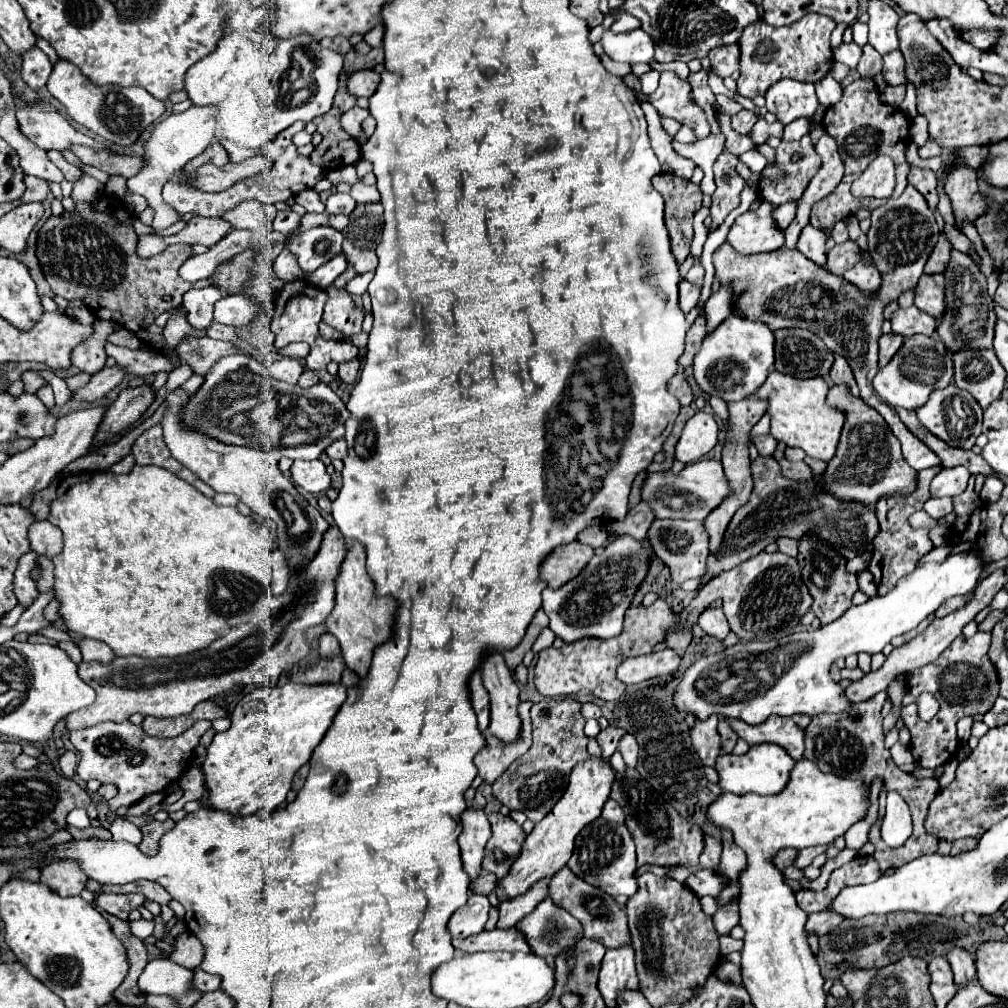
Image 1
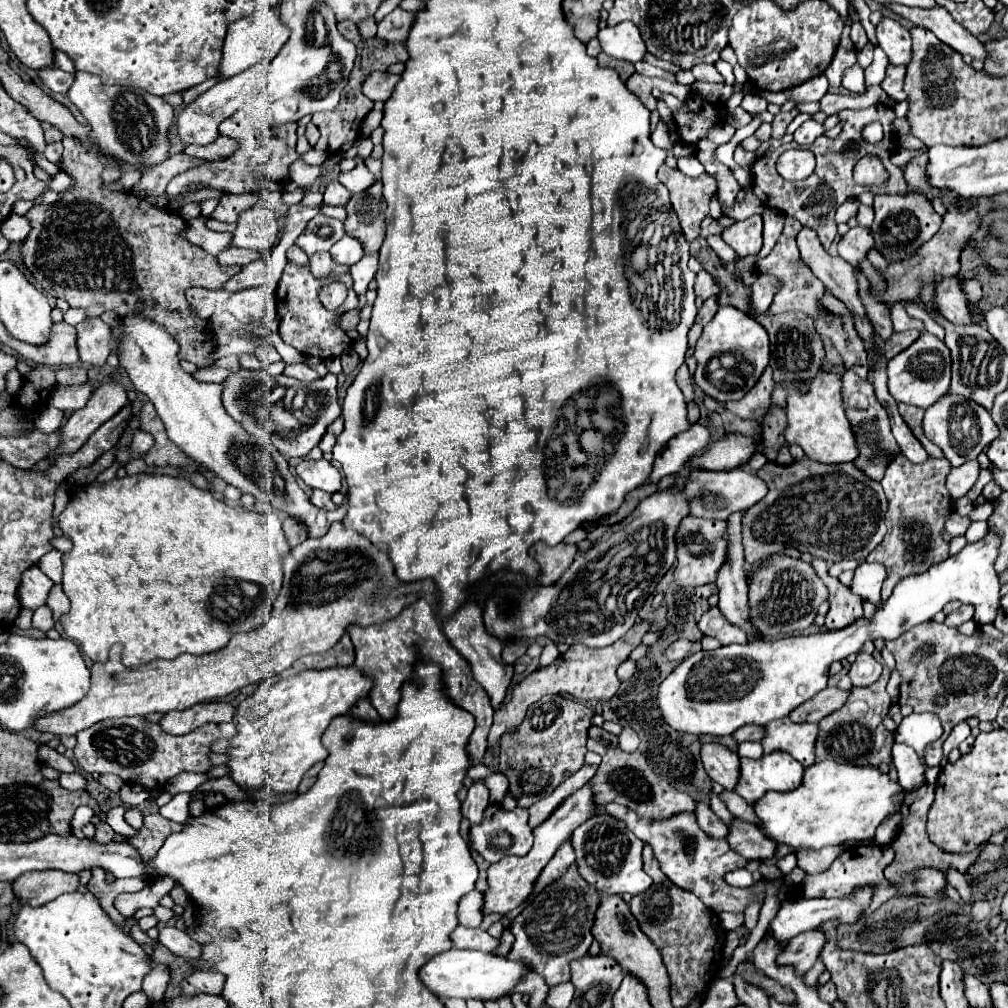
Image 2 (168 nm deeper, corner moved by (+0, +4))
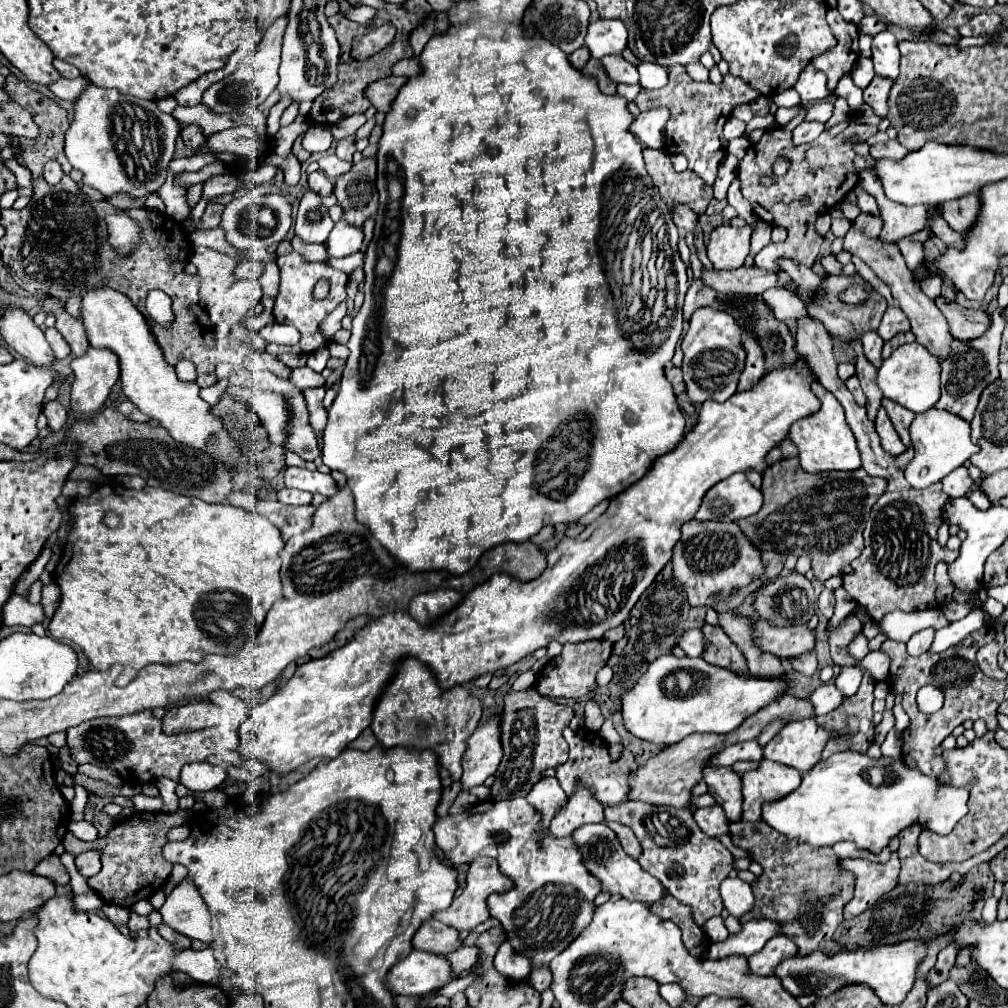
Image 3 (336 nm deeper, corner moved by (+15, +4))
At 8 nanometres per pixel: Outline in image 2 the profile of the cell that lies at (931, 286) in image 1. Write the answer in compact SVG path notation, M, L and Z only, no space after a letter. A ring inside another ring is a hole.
M943 278L943 282L937 286L937 306L941 314L955 324L983 324L981 314L973 314L971 306L967 302L967 296L963 294L959 278Z

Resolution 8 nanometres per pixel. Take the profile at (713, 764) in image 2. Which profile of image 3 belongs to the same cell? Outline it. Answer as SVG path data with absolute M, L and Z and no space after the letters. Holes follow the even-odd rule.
M708 766L702 772L702 780L708 784L708 792L724 808L730 822L740 820L740 776L732 768Z

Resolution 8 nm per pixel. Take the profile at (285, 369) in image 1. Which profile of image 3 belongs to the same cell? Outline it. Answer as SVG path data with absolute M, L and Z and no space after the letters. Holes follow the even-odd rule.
M308 366L302 368L294 368L290 370L290 378L288 378L298 390L306 390L306 388L316 388L316 386L324 386L324 376L310 370Z

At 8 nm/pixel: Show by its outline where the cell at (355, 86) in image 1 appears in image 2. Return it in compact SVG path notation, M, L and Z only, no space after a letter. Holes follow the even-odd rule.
M373 72L365 82L363 82L363 94L371 98L373 102L385 102L391 98L395 84L399 82L399 76L389 74L389 72Z

